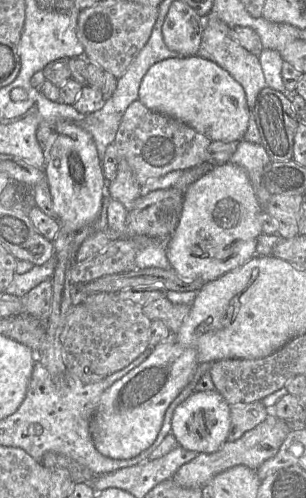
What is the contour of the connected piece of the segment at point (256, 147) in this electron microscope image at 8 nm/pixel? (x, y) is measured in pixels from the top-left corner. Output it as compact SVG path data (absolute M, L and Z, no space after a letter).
M244 139L239 141L236 151L229 160L229 162L246 170L262 208L267 205L272 195L266 190L262 182L264 167L270 161L271 159L261 143L251 143Z

